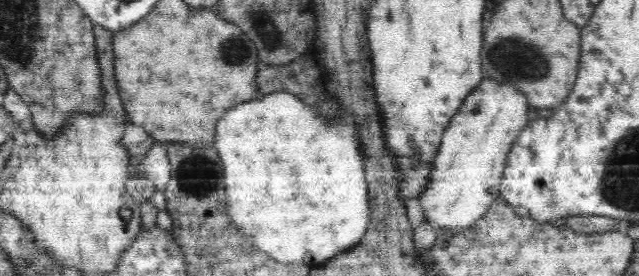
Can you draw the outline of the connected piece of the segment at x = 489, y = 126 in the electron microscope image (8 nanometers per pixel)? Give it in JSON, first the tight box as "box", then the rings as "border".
{"box":[416,79,529,233],"border":[[[483,79],[465,98],[442,132],[429,183],[416,197],[424,209],[424,219],[437,233],[463,231],[481,219],[493,200],[500,197],[500,181],[508,165],[508,155],[529,121],[527,98],[508,83]]]}

